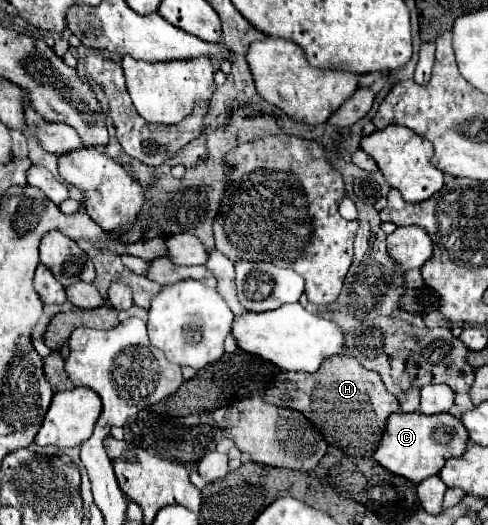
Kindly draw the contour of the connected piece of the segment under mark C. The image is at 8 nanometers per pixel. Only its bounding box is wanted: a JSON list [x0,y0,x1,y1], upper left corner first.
[374,412,468,484]

